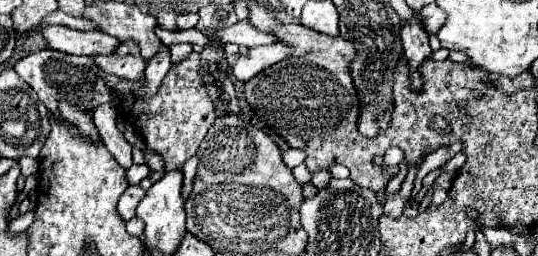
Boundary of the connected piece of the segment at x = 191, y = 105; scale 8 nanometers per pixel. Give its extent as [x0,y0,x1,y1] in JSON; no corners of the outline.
[103,53,217,169]

